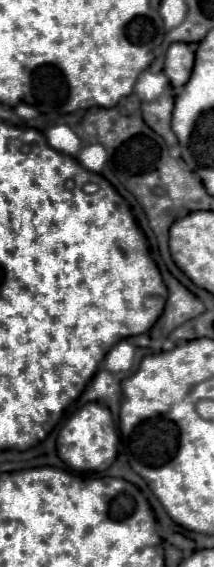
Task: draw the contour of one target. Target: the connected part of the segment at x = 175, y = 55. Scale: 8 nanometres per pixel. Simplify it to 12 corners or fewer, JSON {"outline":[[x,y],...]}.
{"outline":[[173,43],[163,73],[179,89],[193,69],[193,47]]}

